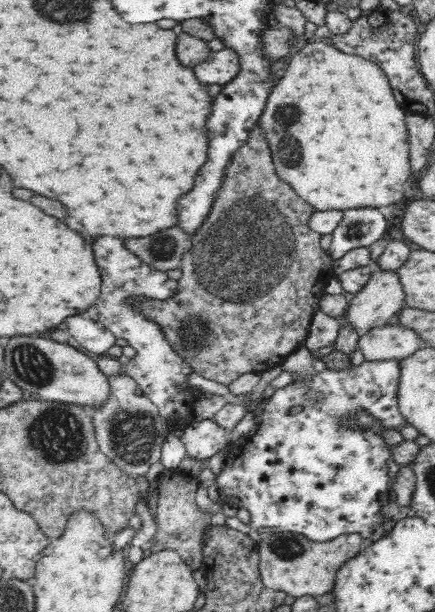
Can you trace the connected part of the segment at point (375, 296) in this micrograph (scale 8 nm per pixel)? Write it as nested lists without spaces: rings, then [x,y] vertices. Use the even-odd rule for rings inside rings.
[[[374,265],[373,267],[371,279],[359,293],[354,295],[346,312],[349,320],[347,324],[355,328],[360,336],[366,334],[370,329],[392,323],[395,317],[406,307],[405,292],[398,273],[395,271],[382,271]]]

